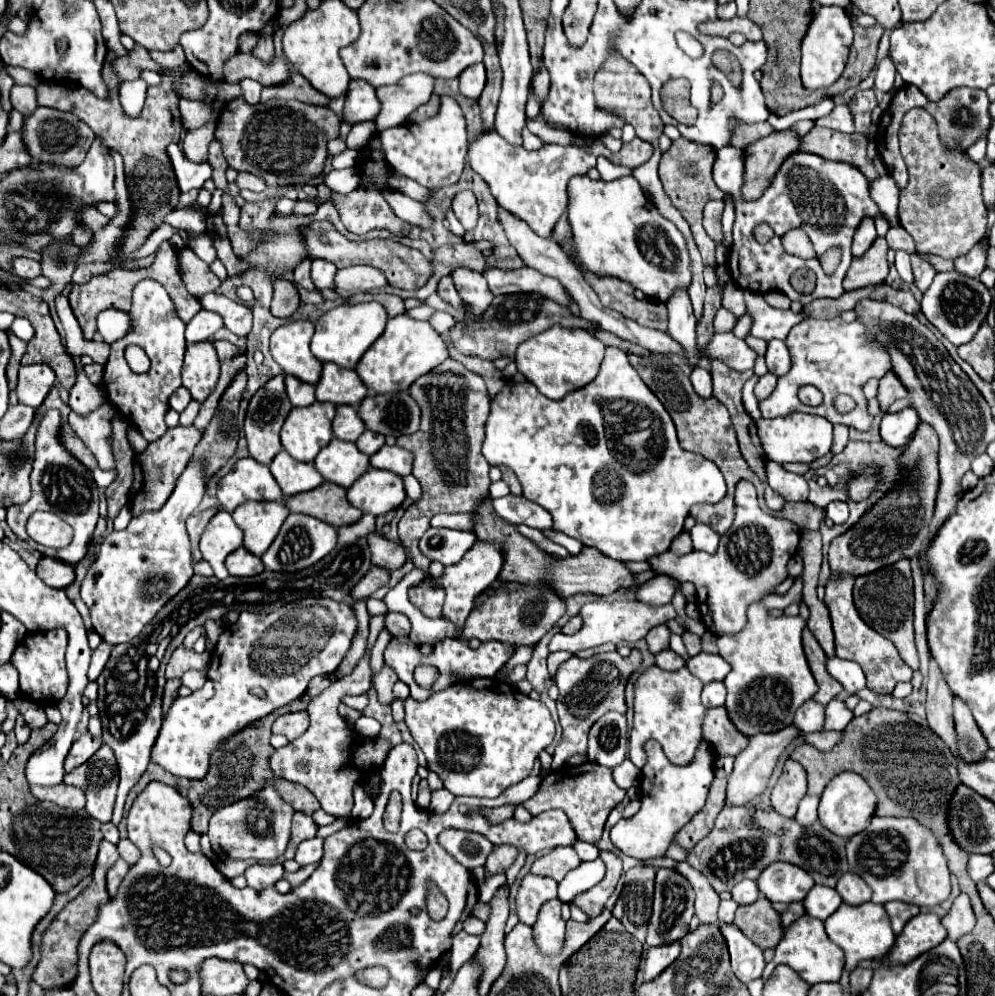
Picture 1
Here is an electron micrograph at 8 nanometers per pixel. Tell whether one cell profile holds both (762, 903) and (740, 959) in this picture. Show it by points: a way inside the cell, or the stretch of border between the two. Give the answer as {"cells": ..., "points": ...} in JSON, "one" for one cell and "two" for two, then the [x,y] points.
{"cells":"two","points":[[734,923],[747,938],[750,938],[750,941],[754,942],[754,945],[759,946],[763,951]]}

